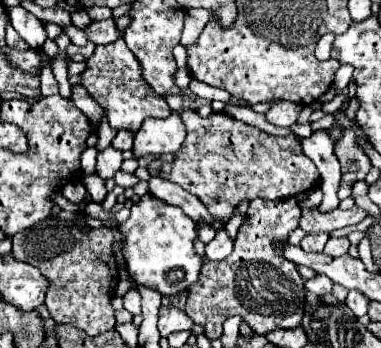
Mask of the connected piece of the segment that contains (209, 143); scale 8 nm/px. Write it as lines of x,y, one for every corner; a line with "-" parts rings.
189,109
181,111
181,119
187,127
187,139
179,153
175,153
173,163
155,159
147,169
151,169
153,177
173,181
185,191
197,195
207,209
223,221
229,219
243,199
285,199
319,185
321,175
315,163
303,153
297,135
269,135
229,117
227,113
199,117
197,111

